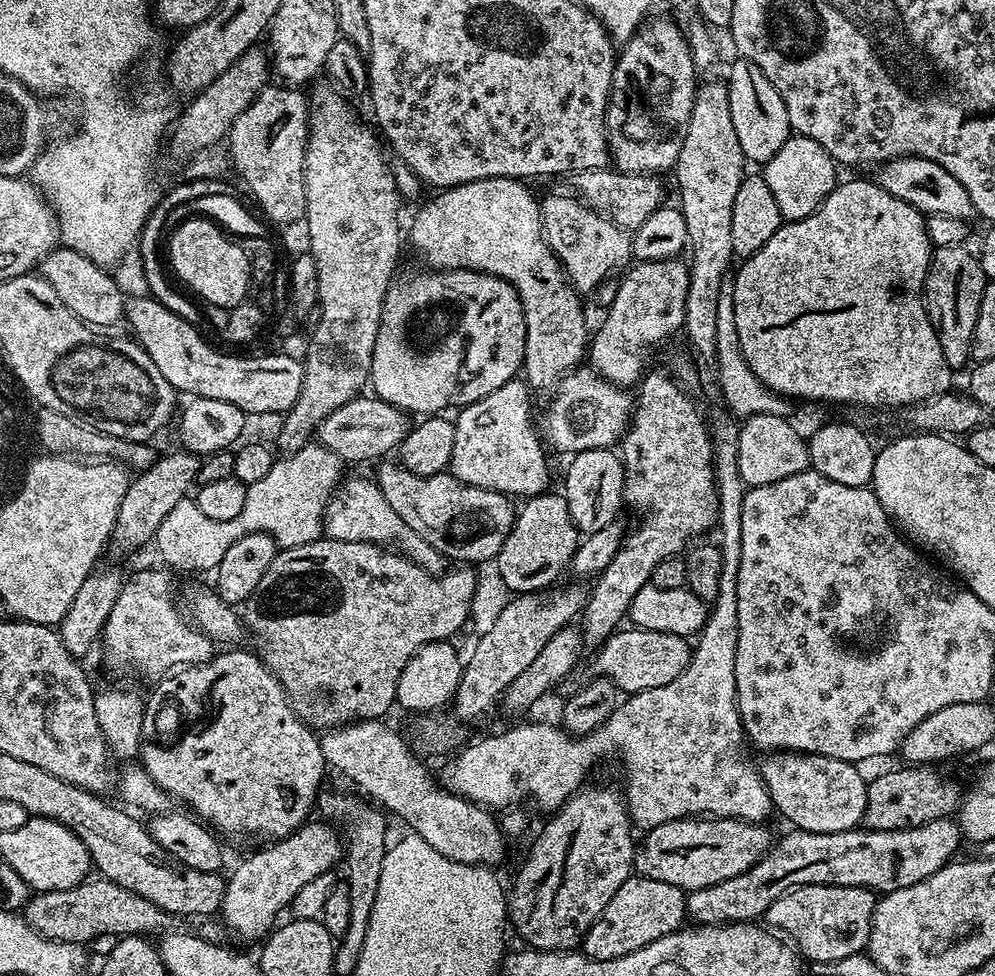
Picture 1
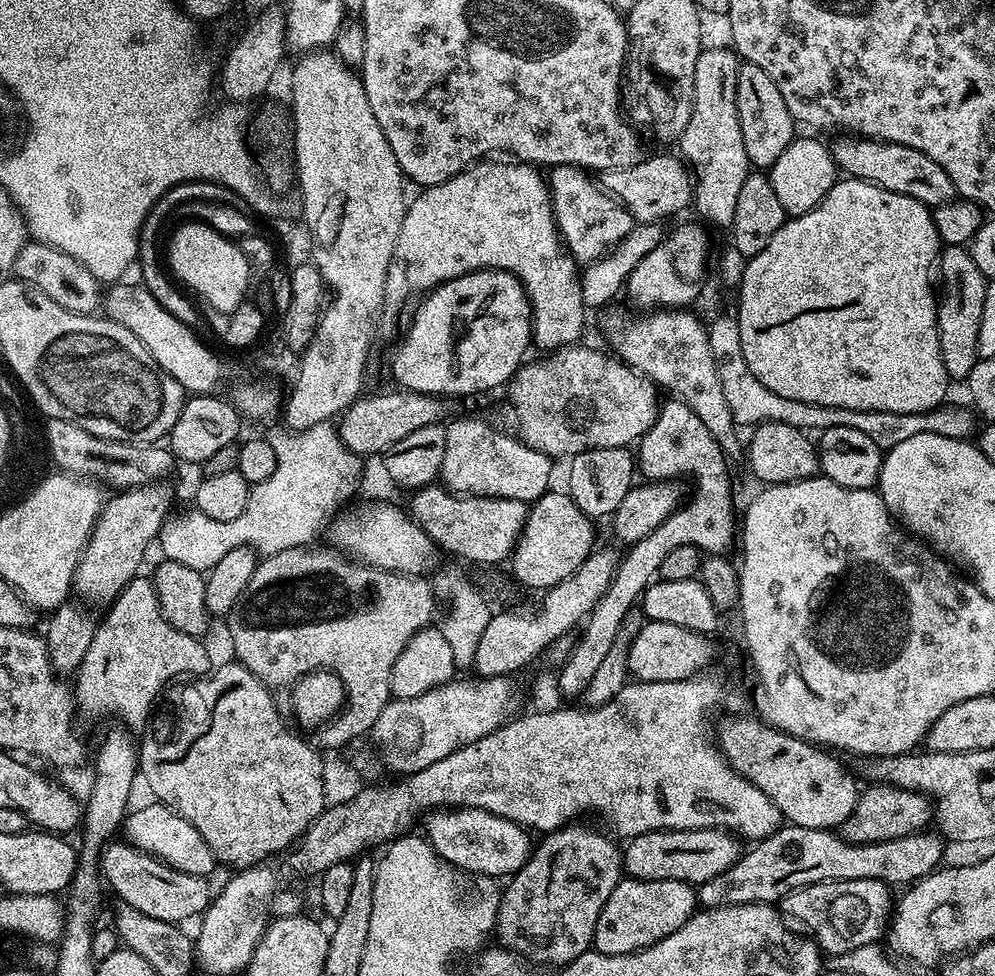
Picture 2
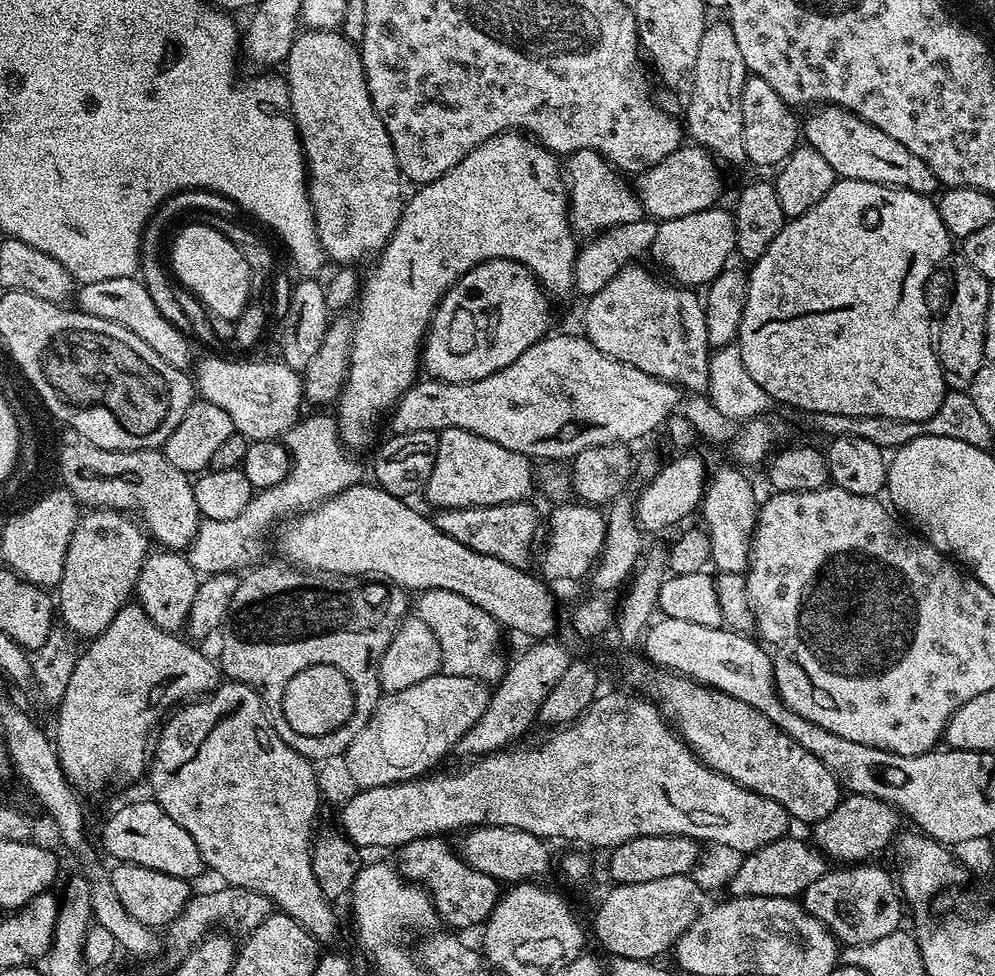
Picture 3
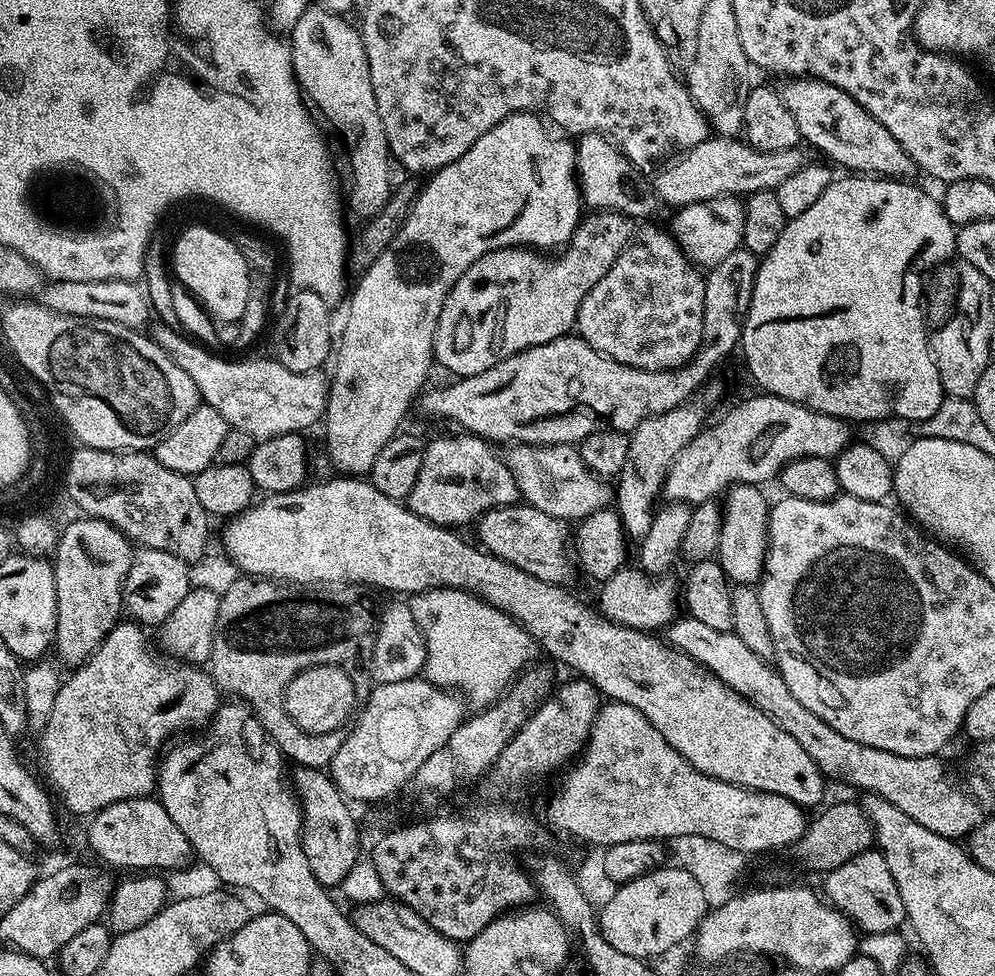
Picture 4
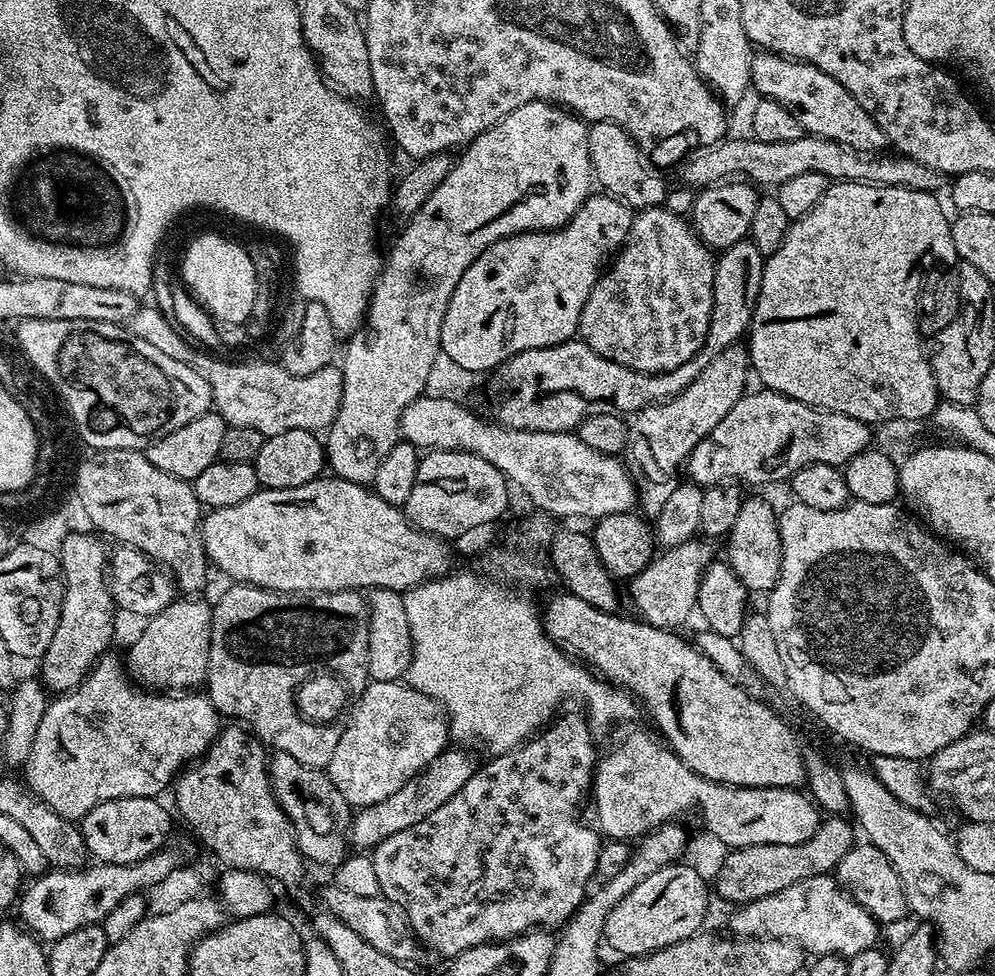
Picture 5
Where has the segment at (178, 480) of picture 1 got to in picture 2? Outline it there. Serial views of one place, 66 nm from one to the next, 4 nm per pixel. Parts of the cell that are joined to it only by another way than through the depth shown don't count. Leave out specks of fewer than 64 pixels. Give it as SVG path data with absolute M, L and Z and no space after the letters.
M153 482L117 491L113 496L116 497L113 500L111 497L100 510L100 517L96 519L72 579L72 592L80 595L79 599L88 606L111 605L117 594L141 571L140 563L148 547L151 544L153 547L169 515L172 488L168 482Z

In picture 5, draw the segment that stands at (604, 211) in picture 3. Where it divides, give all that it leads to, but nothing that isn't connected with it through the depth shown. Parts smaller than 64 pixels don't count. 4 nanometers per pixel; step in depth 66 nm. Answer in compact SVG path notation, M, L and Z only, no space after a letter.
M608 121L596 122L588 129L588 158L592 163L592 174L597 185L601 184L603 191L615 200L621 200L633 210L646 208L658 208L665 203L668 192L664 189L664 180L646 163L645 157L641 156L636 144L633 143L628 133L616 124Z

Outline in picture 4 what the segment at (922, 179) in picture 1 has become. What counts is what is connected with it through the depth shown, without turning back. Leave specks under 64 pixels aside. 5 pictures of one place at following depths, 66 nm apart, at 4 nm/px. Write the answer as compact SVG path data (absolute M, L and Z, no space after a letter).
M796 78L785 84L788 85L782 88L784 105L788 107L790 114L794 114L794 122L800 131L801 141L805 145L813 144L822 155L829 156L824 158L833 165L841 164L844 170L852 174L871 174L877 178L891 178L905 182L911 181L912 175L917 175L916 163L912 161L910 154L906 154L906 150L902 150L894 134L890 134L890 130L886 130L886 126L882 126L882 122L871 116L853 96L846 94L846 90L838 90L833 84L811 78Z

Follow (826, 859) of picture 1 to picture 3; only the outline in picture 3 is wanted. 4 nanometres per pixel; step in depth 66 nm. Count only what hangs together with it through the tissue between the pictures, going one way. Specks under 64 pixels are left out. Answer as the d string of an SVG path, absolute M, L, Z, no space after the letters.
M785 834L780 840L747 853L730 883L731 895L799 897L808 889L810 882L818 882L826 871L824 853L805 840L795 840L792 834Z

